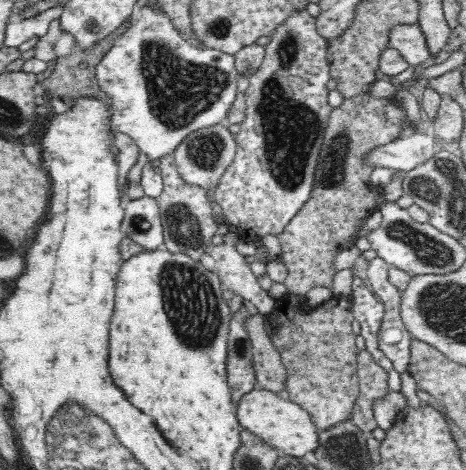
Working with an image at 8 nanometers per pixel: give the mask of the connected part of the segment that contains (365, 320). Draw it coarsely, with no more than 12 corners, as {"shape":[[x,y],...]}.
{"shape":[[359,275],[350,295],[353,316],[375,361],[389,373],[389,387],[401,393],[402,380],[379,348],[384,304]]}

